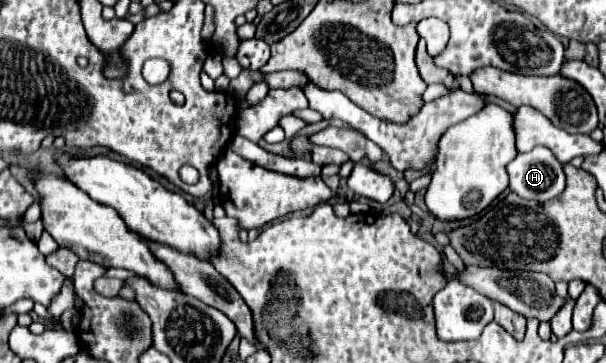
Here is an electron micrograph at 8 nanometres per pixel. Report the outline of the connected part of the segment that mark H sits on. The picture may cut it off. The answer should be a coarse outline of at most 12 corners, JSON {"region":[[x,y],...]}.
{"region":[[548,147],[518,153],[506,169],[510,191],[548,201],[566,185]]}

